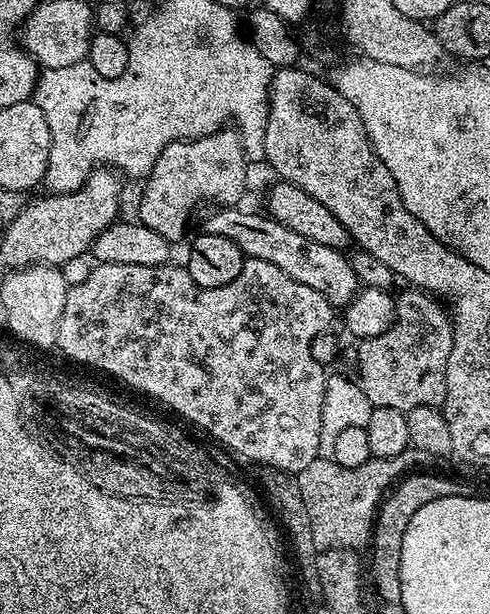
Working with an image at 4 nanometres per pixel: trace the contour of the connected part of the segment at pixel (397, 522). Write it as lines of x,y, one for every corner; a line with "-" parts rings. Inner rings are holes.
411,473
401,480
383,499
381,507
378,508
378,516
374,518
374,534
372,536
372,550
370,555
370,567
368,563
368,571
380,585
390,585
390,581
394,581
392,585
396,585
396,581
400,578
400,549
404,545
404,533
408,533
408,525
412,521
412,517
423,507
428,505
428,501
436,501
440,497
456,497
457,495
467,494
468,487
462,483
457,483
454,479
449,479
446,475
430,475
434,473

